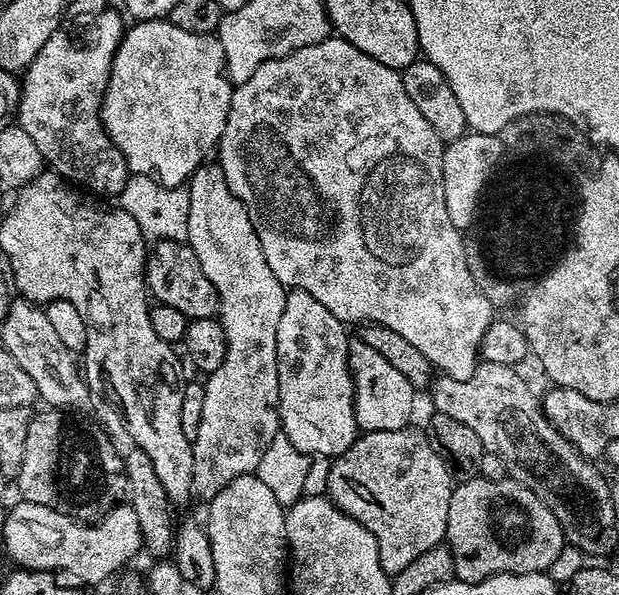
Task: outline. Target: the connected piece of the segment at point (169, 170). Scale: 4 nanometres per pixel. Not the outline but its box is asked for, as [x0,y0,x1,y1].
[103,20,232,189]

